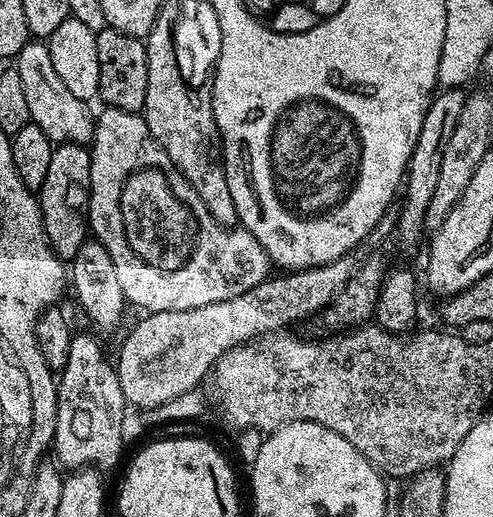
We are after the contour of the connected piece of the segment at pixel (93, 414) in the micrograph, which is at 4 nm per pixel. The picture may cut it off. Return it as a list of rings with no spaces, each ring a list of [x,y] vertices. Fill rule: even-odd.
[[[72,335],[69,362],[58,373],[57,430],[53,456],[64,469],[111,468],[123,452],[123,408],[125,401],[116,365],[91,336]]]

